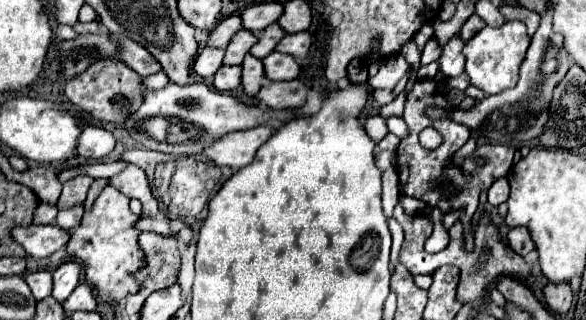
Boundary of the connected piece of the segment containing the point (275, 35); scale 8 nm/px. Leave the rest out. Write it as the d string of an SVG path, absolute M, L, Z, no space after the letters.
M276 23L268 25L268 27L260 33L256 45L250 49L250 55L256 55L258 59L264 59L264 55L268 55L268 53L274 51L274 45L276 45L282 37L284 37L284 31L280 31L280 27L276 27Z

